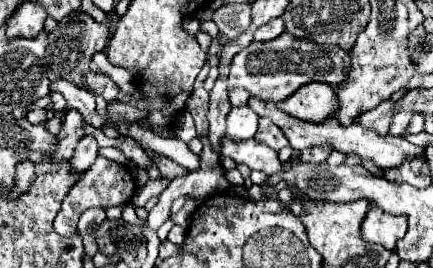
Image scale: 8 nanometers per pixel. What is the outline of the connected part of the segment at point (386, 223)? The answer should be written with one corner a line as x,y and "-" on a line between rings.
370,207
370,213
366,213
366,221
362,223
362,239
380,243
392,251
398,239
406,235
406,229
406,217
390,215
378,207

